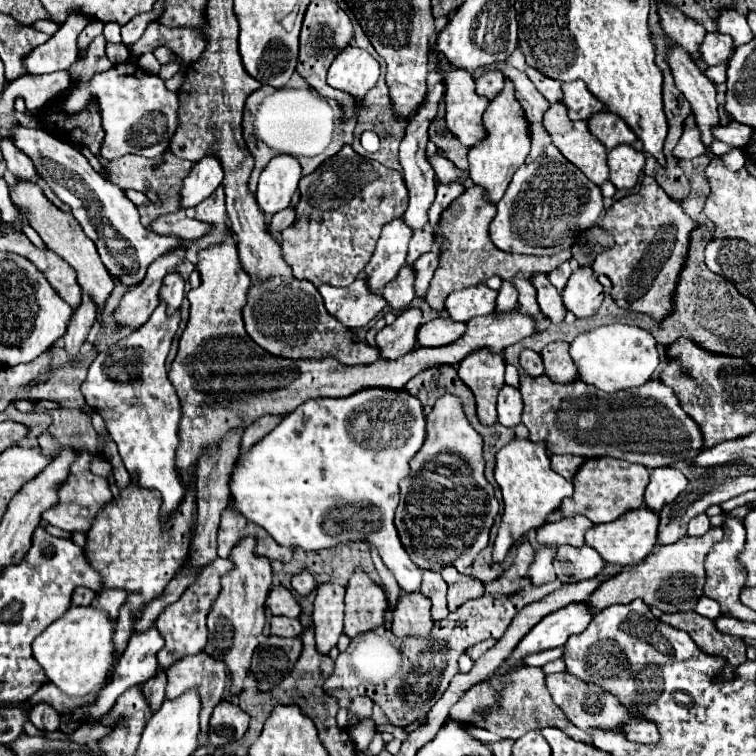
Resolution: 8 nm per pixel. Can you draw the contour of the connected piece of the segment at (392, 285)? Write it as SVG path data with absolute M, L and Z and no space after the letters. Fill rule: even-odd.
M404 265L398 273L398 277L394 277L394 281L390 281L382 295L388 301L388 305L392 309L406 309L410 305L410 301L414 299L414 277L416 271L412 269L412 265Z

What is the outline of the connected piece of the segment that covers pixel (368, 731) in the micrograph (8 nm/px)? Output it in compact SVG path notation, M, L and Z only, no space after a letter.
M362 719L362 723L348 727L348 735L352 737L354 747L358 747L358 751L364 751L376 735L376 725L372 719Z

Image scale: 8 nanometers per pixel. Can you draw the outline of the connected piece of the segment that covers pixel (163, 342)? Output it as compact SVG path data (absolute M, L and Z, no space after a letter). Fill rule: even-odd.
M162 301L138 331L120 339L108 351L102 351L96 357L96 361L90 365L86 381L82 383L86 403L104 417L110 437L116 441L118 453L130 477L140 487L162 493L164 503L160 517L164 521L178 511L186 495L174 465L176 447L180 443L178 427L182 407L164 367L178 325L180 309L168 315L166 303Z

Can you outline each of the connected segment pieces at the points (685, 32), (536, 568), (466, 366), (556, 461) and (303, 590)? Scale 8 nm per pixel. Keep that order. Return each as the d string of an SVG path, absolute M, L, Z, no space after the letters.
M658 3L658 13L660 13L660 23L664 27L664 31L668 33L668 37L680 45L686 53L690 53L690 57L694 59L694 63L706 71L706 63L702 61L702 55L700 55L700 45L706 37L706 29L692 21L692 19L686 19L684 13L670 5L670 3Z
M540 549L536 553L536 559L530 565L530 573L528 573L532 585L544 585L544 583L550 583L556 579L554 569L552 569L554 553L556 553L556 549Z
M476 349L458 365L460 379L472 389L482 423L496 423L496 397L504 385L506 361L490 349Z
M552 455L552 467L558 471L562 477L572 479L574 473L578 471L578 465L582 463L582 457L562 457L562 455Z
M302 571L302 573L298 573L298 575L292 577L292 587L296 589L296 593L300 597L306 597L306 595L314 593L316 583L314 583L314 577L310 575L310 571Z

